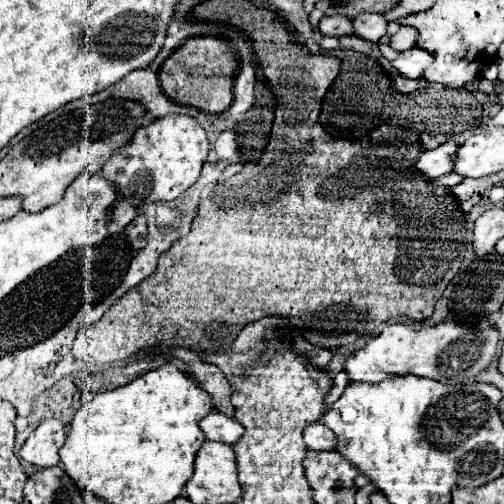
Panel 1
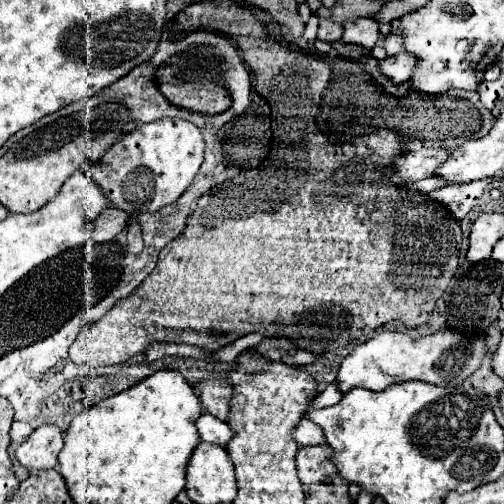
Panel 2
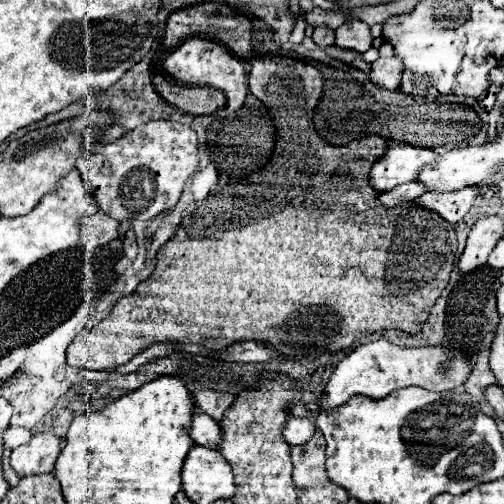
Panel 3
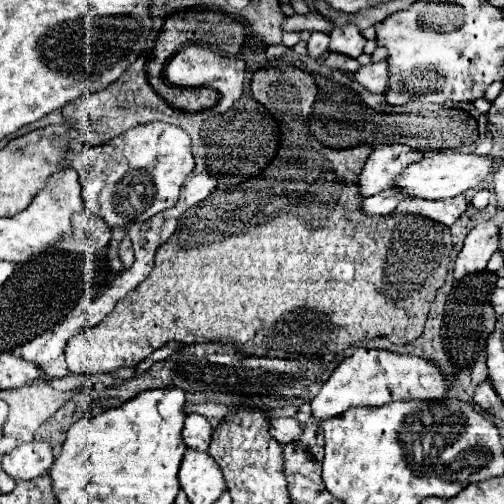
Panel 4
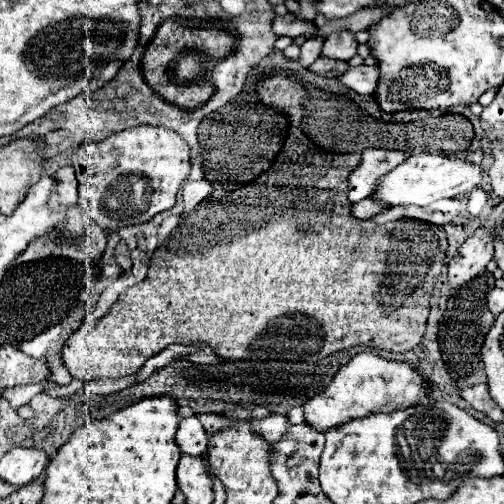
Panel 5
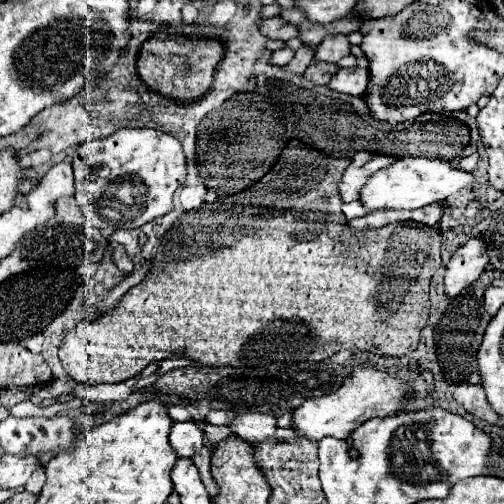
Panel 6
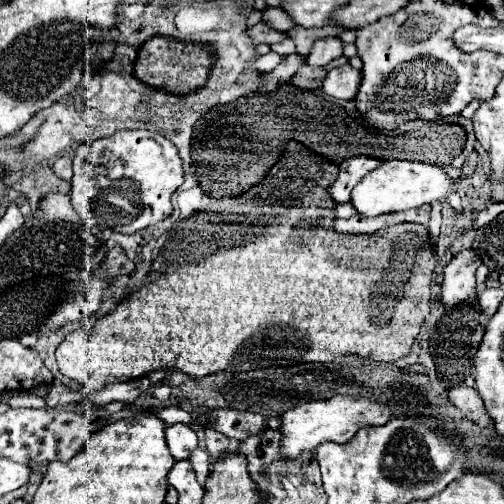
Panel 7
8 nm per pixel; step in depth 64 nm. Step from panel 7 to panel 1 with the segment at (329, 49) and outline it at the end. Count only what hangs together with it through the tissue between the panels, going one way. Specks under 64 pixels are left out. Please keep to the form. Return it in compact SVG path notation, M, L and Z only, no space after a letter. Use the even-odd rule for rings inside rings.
M364 12L352 20L352 28L354 36L360 36L362 40L368 42L378 42L386 34L386 20L384 14Z

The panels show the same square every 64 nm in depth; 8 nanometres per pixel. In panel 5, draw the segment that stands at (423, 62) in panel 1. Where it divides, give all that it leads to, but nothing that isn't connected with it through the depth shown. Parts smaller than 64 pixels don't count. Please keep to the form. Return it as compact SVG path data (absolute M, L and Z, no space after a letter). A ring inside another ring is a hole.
M356 66L356 68L348 68L342 76L338 76L338 80L354 90L356 94L374 94L376 86L378 86L378 76L380 76L380 70L376 66Z

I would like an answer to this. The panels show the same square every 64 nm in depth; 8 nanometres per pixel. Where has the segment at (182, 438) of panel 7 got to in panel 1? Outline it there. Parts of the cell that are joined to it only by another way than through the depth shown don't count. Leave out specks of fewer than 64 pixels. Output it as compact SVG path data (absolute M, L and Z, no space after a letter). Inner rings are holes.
M210 412L204 420L200 420L200 428L206 434L206 440L216 440L224 444L236 444L244 434L244 428L236 424L232 416L224 416L220 412Z

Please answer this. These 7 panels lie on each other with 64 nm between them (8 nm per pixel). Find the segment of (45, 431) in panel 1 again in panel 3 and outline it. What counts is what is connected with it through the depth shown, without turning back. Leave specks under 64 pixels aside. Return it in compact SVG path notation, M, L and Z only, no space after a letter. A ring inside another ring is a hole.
M50 432L34 434L28 444L12 450L10 466L20 476L46 474L54 470L54 462L60 454L60 440Z

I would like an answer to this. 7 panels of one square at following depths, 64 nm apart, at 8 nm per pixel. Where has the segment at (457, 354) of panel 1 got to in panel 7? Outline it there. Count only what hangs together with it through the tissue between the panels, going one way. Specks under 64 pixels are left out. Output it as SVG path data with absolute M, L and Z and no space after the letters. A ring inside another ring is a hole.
M334 396L324 402L306 402L290 408L280 416L280 454L284 460L298 458L306 450L316 450L322 442L348 442L360 428L366 426L382 426L390 420L390 410L384 404L368 398L352 398L352 396Z

